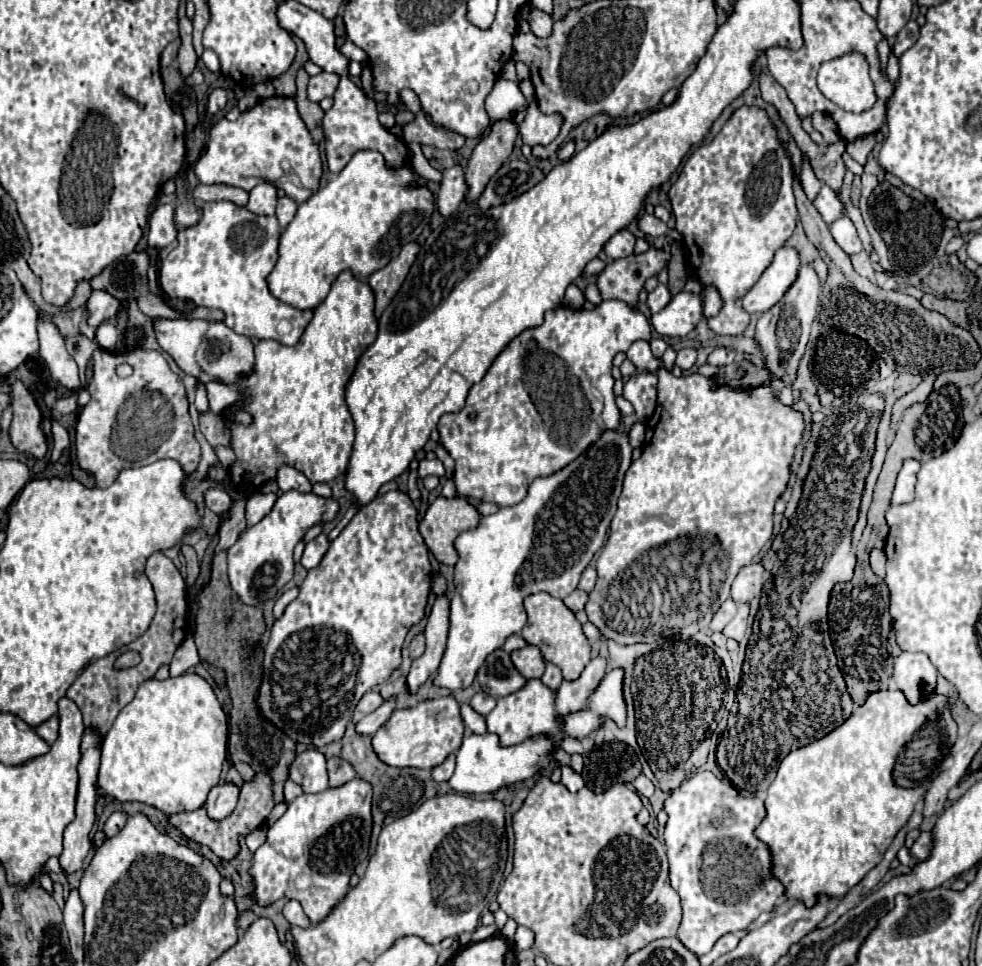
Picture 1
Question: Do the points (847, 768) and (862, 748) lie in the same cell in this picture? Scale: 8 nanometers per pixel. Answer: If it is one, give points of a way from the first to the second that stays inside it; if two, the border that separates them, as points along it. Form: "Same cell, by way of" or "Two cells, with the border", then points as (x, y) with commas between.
Same cell, by way of (854, 758)

